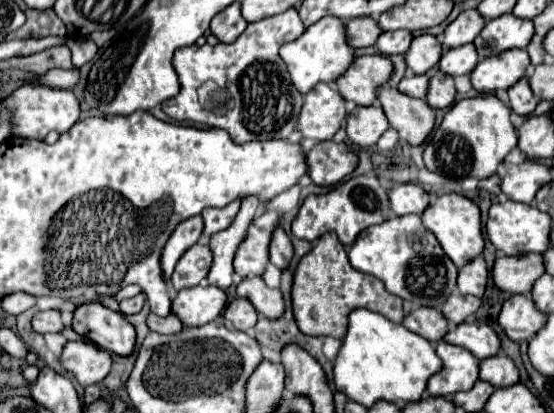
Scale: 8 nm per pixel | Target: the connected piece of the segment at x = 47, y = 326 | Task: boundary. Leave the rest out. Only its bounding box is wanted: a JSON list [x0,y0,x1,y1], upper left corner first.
[32,311,64,333]

